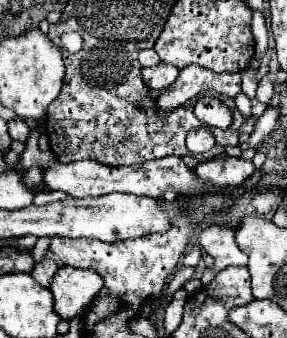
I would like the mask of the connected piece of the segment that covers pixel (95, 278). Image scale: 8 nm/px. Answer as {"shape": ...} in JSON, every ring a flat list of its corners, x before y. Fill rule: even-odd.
{"shape":[[61,266,57,270,57,278,53,278,53,286,49,286,55,296,57,314,61,314,63,320,83,314,93,304,101,288,103,278,97,272,69,266]]}

